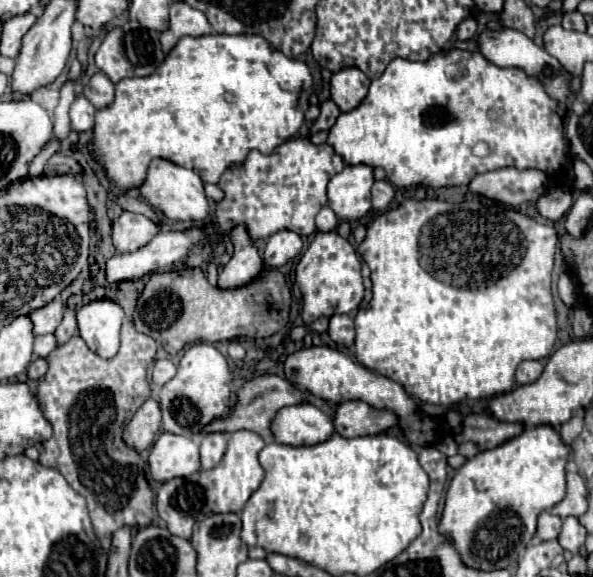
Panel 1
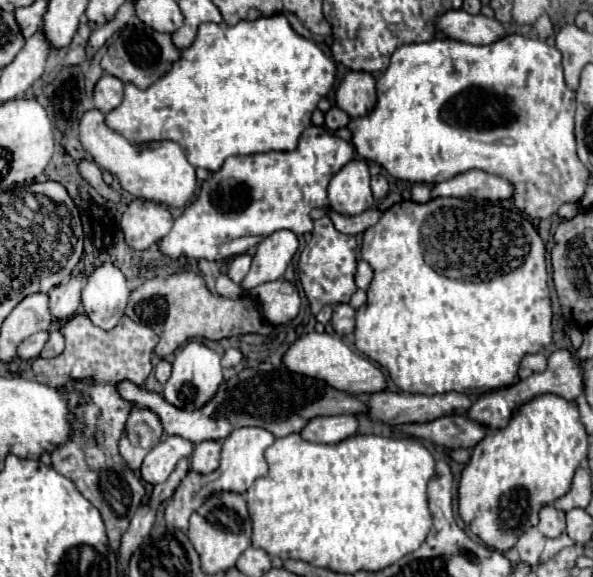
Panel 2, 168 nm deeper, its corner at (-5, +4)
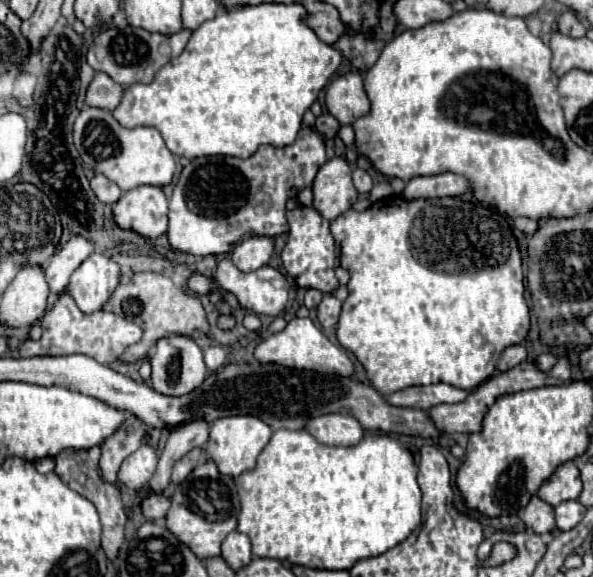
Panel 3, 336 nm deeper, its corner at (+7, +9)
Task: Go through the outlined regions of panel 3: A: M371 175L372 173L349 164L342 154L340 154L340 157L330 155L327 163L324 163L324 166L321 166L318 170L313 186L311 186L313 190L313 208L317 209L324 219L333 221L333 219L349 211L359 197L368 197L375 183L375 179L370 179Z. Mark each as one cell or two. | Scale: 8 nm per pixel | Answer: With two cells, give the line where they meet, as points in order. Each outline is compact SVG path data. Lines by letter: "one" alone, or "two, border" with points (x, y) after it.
A: two, border (354, 167), (351, 175), (352, 181), (360, 196)

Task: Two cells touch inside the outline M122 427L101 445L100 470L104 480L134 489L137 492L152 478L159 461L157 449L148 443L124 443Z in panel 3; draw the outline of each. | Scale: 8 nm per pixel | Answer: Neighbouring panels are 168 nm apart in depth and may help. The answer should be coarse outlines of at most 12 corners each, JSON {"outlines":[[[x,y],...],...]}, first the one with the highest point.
{"outlines":[[[122,427],[101,445],[104,480],[118,483],[122,462],[143,445],[124,443]],[[145,442],[126,457],[118,484],[141,492],[156,470],[156,450]]]}

